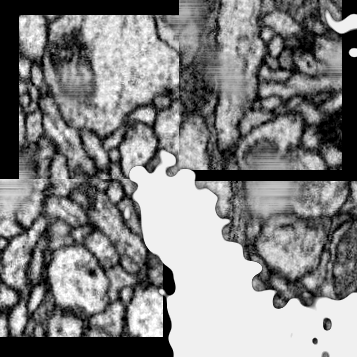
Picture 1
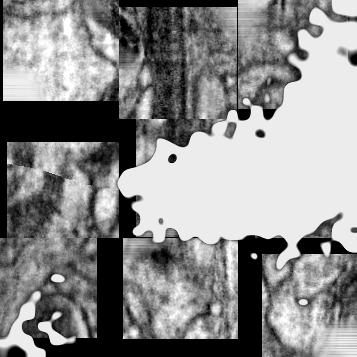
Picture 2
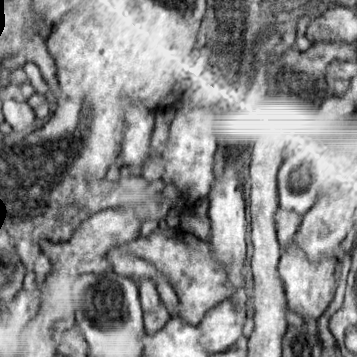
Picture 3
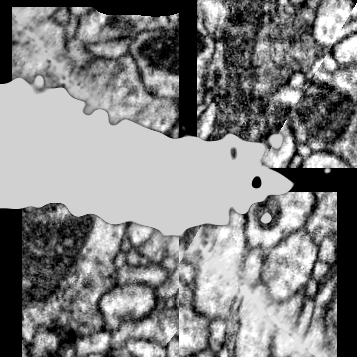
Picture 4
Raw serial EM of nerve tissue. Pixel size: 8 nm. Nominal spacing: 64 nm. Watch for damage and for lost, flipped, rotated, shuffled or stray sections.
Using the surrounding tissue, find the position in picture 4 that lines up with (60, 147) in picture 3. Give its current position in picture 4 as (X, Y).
(71, 228)

